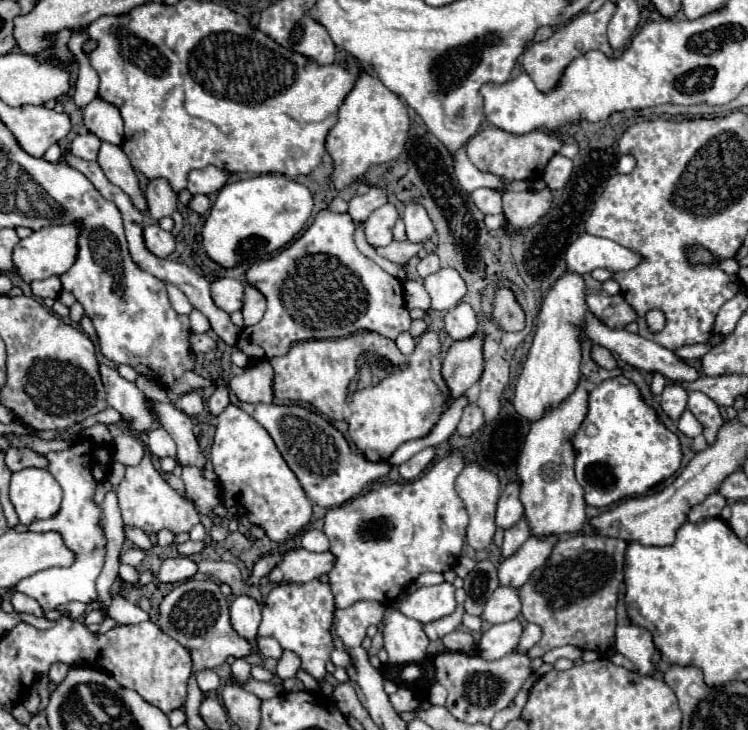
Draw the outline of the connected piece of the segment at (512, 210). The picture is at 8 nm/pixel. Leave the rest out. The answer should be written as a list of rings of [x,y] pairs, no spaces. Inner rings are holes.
[[[523,190],[523,192],[503,192],[503,214],[507,224],[517,232],[537,224],[551,208],[551,190]]]

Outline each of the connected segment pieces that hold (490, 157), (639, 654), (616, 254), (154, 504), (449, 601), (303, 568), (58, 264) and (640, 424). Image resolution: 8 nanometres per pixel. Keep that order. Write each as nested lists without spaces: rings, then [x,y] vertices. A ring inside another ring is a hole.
[[[483,128],[469,140],[467,156],[479,170],[493,172],[493,174],[501,176],[503,180],[527,178],[527,180],[535,182],[543,176],[543,170],[545,170],[549,158],[553,154],[557,154],[561,146],[563,146],[563,142],[559,138],[555,138],[553,134],[545,134],[541,130],[533,130],[525,136],[513,136],[511,132],[505,132],[505,130]]]
[[[625,624],[625,626],[617,626],[615,634],[617,634],[615,650],[627,656],[639,668],[639,674],[651,676],[653,674],[651,656],[655,652],[651,632],[637,624]]]
[[[581,234],[567,250],[567,270],[577,274],[589,274],[595,268],[607,268],[613,272],[633,270],[643,262],[639,252],[633,252],[613,240]]]
[[[145,456],[137,466],[127,468],[125,478],[121,480],[117,488],[117,496],[119,496],[119,508],[123,514],[123,522],[127,526],[141,528],[145,534],[157,534],[159,530],[171,530],[173,534],[189,532],[199,522],[199,514],[193,508],[193,504],[187,502],[183,494],[173,490],[161,478],[161,474],[157,472],[149,456]]]
[[[441,582],[437,586],[425,586],[409,594],[409,598],[401,600],[399,610],[421,624],[439,620],[443,616],[453,614],[457,608],[455,586],[449,582]]]
[[[297,548],[285,554],[285,558],[269,572],[271,582],[309,582],[327,574],[333,568],[333,554],[327,552],[309,552],[305,548]]]
[[[71,224],[71,226],[51,226],[51,228],[41,228],[41,230],[33,232],[29,238],[23,238],[13,250],[15,272],[19,274],[19,278],[23,282],[43,280],[43,278],[49,278],[53,274],[61,276],[75,262],[77,236],[79,236],[79,226],[75,226],[75,224]]]
[[[623,376],[613,380],[605,380],[589,392],[589,412],[573,438],[573,446],[577,452],[575,460],[575,474],[577,482],[585,490],[585,502],[589,506],[607,508],[623,498],[641,496],[649,492],[659,482],[671,478],[681,466],[681,442],[679,438],[665,428],[665,424],[655,416],[655,410],[645,404],[639,388]]]

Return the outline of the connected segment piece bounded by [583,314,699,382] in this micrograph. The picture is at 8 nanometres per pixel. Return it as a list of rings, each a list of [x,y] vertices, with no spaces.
[[[587,314],[587,322],[585,322],[585,330],[583,330],[595,344],[601,344],[605,346],[607,350],[611,350],[613,354],[619,354],[621,360],[625,360],[627,364],[639,368],[639,370],[647,370],[647,372],[661,372],[667,380],[671,382],[689,382],[689,380],[697,380],[699,372],[689,366],[687,362],[683,362],[673,350],[667,350],[667,348],[661,348],[657,342],[651,342],[651,340],[645,340],[641,338],[639,334],[631,334],[627,330],[611,330],[607,328],[603,322],[599,322],[593,314]]]

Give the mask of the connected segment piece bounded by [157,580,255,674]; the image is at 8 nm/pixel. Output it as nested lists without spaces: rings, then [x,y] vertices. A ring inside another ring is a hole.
[[[185,580],[183,584],[175,586],[161,602],[157,624],[165,634],[189,650],[193,658],[193,674],[197,670],[221,666],[227,656],[247,658],[255,652],[251,642],[239,636],[231,626],[227,600],[221,594],[219,584],[213,580]]]

